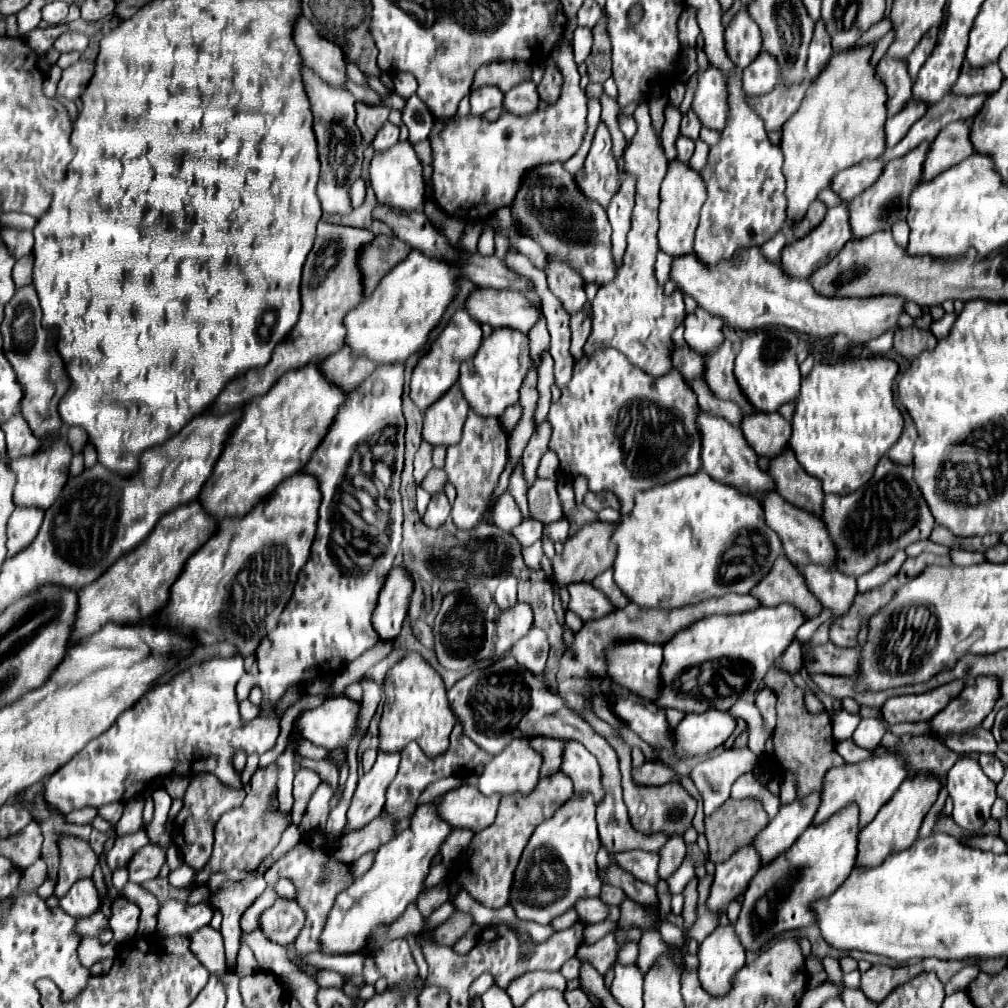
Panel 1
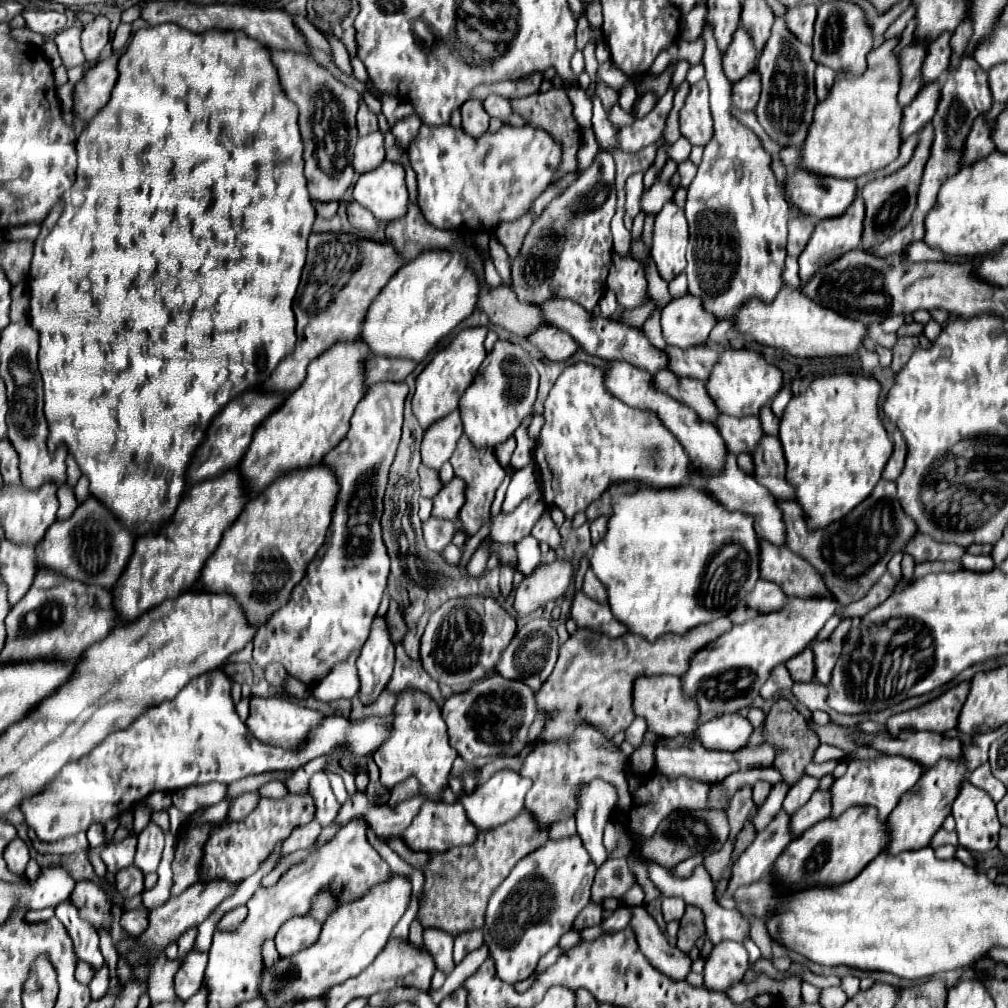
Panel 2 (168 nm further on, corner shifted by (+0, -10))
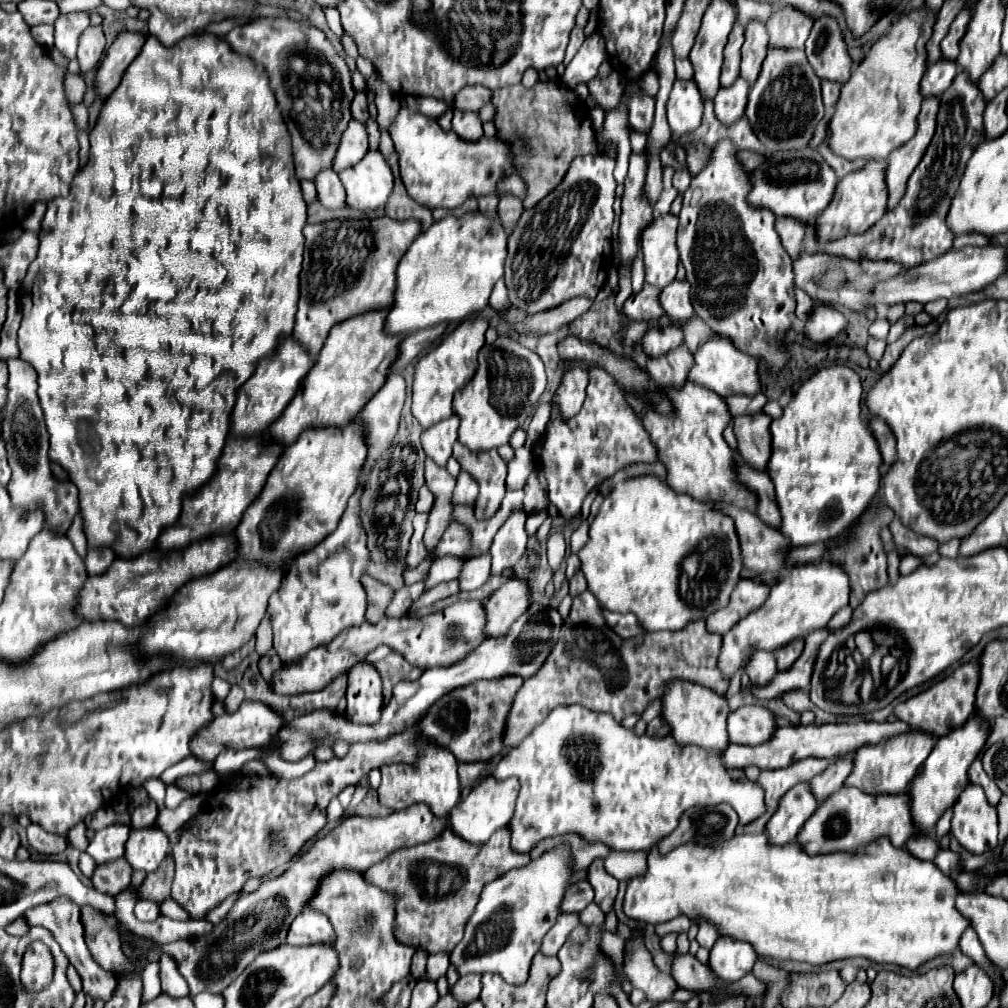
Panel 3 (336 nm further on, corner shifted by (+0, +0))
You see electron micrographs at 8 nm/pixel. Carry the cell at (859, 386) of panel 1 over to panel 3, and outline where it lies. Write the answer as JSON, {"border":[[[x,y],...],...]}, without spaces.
{"border":[[[830,366],[818,370],[810,380],[806,380],[784,408],[784,414],[772,420],[772,454],[766,474],[774,482],[776,502],[782,514],[778,530],[788,538],[788,550],[826,542],[842,534],[866,512],[880,488],[878,468],[882,464],[882,456],[870,428],[860,418],[860,400],[862,384],[858,374],[848,366]]]}

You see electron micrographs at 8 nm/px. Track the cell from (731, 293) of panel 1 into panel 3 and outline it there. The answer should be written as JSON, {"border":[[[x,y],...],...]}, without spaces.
{"border":[[[818,306],[812,310],[806,326],[804,326],[804,334],[814,340],[814,342],[824,342],[836,334],[840,334],[846,328],[846,318],[842,312],[830,308],[830,306]]]}

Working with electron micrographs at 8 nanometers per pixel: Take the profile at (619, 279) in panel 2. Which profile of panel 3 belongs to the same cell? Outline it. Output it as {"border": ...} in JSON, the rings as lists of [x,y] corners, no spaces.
{"border":[[[644,284],[644,288],[636,296],[630,296],[626,300],[624,314],[630,320],[646,320],[646,322],[660,320],[666,314],[662,314],[662,306],[658,302],[658,294],[660,294],[660,290],[656,290],[656,286]]]}

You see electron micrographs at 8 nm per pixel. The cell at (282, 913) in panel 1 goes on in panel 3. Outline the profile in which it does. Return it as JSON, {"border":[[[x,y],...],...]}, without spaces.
{"border":[[[306,908],[302,914],[298,914],[290,926],[286,942],[290,946],[312,946],[312,944],[334,944],[336,932],[330,924],[330,920],[312,908]]]}

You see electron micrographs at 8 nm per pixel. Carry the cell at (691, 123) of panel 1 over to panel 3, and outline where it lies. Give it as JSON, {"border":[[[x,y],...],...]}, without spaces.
{"border":[[[631,128],[630,141],[631,141],[631,147],[633,152],[643,153],[644,148],[646,148],[646,145],[647,145],[648,135],[647,133],[640,133],[640,132],[634,131]]]}

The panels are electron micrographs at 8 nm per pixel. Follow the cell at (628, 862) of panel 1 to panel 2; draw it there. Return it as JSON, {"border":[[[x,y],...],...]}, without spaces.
{"border":[[[608,858],[596,872],[592,884],[592,900],[602,902],[608,896],[622,898],[636,884],[626,858]]]}

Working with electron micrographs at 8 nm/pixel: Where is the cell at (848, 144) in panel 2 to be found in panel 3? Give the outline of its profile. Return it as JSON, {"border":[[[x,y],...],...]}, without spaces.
{"border":[[[926,6],[906,12],[896,24],[892,24],[890,32],[886,32],[868,52],[868,58],[860,62],[854,70],[850,80],[842,86],[840,100],[836,102],[836,112],[830,120],[830,150],[846,160],[884,160],[890,150],[902,146],[914,136],[918,126],[918,110],[924,100],[920,92],[920,80],[926,72],[926,42],[932,36],[932,28],[936,22],[936,12],[928,10]]]}

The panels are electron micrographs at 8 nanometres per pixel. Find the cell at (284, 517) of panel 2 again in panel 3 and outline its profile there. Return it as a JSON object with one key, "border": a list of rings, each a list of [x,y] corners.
{"border":[[[360,418],[350,426],[342,426],[342,430],[304,430],[298,442],[282,452],[262,494],[244,512],[236,528],[236,560],[262,560],[282,566],[290,560],[290,554],[300,554],[322,542],[322,538],[336,530],[348,498],[356,492],[364,462],[366,428]]]}

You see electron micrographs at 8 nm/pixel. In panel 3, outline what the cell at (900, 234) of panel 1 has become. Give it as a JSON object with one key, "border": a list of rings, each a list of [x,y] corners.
{"border":[[[962,234],[962,236],[956,236],[954,248],[962,248],[962,246],[988,246],[990,242],[992,242],[992,238],[986,238],[984,234]]]}

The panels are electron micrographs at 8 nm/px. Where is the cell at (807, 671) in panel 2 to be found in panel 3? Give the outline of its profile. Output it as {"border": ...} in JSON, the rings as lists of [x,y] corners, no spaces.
{"border":[[[798,638],[798,640],[790,642],[790,646],[782,646],[782,650],[776,650],[774,658],[776,658],[778,670],[788,670],[800,658],[802,648],[804,648],[804,640]]]}

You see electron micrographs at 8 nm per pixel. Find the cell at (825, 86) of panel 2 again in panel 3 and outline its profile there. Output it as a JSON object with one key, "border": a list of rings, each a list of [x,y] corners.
{"border":[[[822,82],[822,98],[826,108],[832,108],[836,104],[838,94],[840,94],[840,86],[836,82]]]}

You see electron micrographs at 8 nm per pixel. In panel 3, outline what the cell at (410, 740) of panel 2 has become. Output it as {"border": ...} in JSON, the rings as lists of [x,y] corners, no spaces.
{"border":[[[424,740],[424,746],[420,746],[418,762],[414,766],[392,764],[380,770],[382,784],[378,788],[378,798],[386,808],[394,812],[410,808],[414,804],[426,804],[436,818],[448,818],[452,808],[458,806],[460,802],[460,782],[456,768],[458,768],[458,760],[452,756],[452,752]]]}

